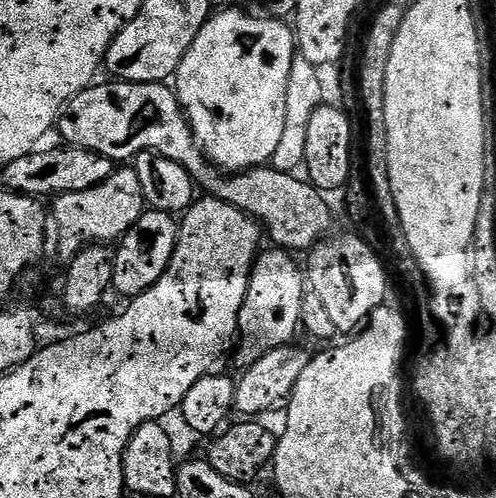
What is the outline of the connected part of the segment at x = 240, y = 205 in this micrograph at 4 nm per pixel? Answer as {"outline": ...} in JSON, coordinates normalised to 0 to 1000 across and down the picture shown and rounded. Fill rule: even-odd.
{"outline":[[[244,163],[200,165],[163,183],[151,199],[133,209],[131,223],[117,235],[113,249],[115,269],[125,269],[123,285],[133,291],[167,295],[185,307],[202,307],[210,315],[232,323],[268,321],[270,313],[292,303],[310,303],[319,311],[355,323],[383,349],[401,378],[407,376],[417,394],[452,404],[492,428],[500,428],[528,450],[540,480],[546,480],[554,498],[587,508],[623,506],[633,490],[643,486],[667,462],[665,416],[655,408],[651,386],[635,380],[615,357],[599,359],[599,349],[565,345],[546,331],[510,335],[506,343],[478,347],[450,347],[415,315],[383,247],[375,239],[367,213],[359,207],[357,189],[341,183],[335,167],[248,167]]]}

